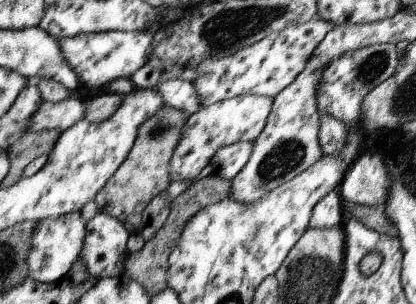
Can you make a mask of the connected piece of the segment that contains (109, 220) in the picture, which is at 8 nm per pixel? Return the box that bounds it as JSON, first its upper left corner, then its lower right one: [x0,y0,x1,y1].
[80,211,131,277]

